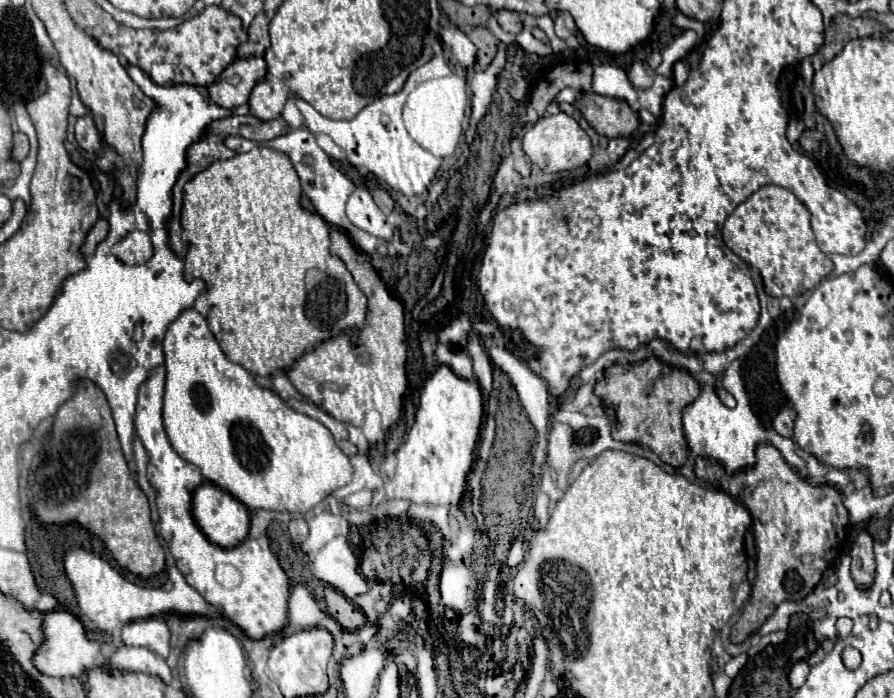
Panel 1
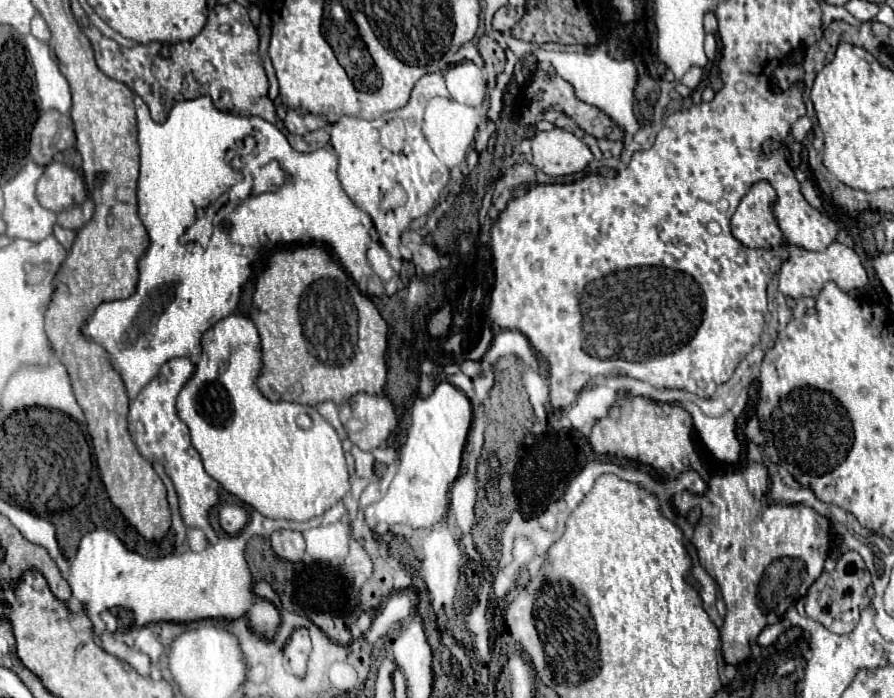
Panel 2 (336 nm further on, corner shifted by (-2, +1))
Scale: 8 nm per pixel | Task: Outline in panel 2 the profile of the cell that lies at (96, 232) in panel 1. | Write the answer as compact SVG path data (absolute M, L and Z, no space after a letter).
M56 225L56 227L54 227L54 237L56 237L56 241L68 251L68 249L72 247L72 241L74 241L74 231Z

